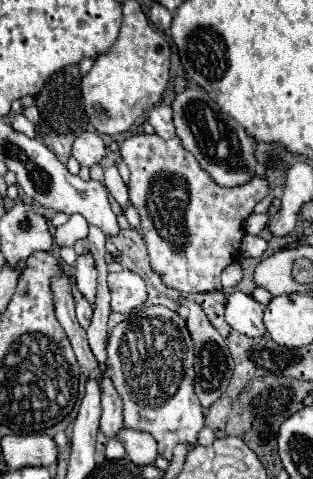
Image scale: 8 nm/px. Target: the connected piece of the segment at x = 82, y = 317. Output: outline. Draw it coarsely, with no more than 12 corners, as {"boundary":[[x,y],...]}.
{"boundary":[[76,299],[78,323],[88,329],[92,307],[84,299]]}

